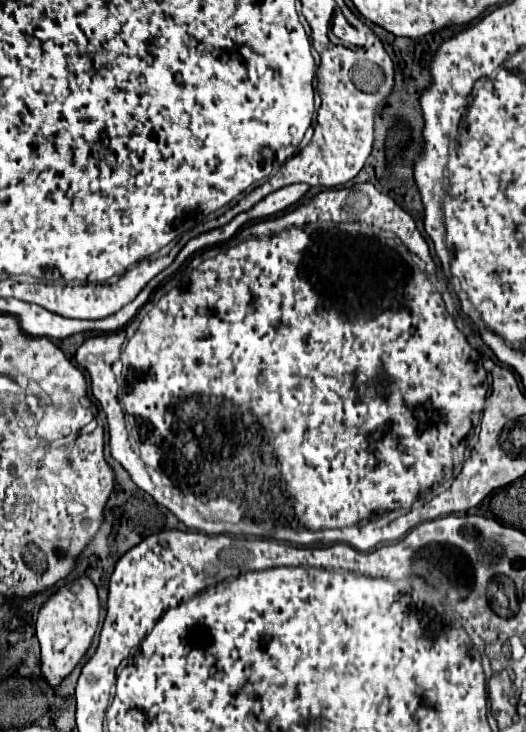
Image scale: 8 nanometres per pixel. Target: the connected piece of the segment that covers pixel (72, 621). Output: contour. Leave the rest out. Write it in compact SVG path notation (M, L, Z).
M86 575L78 577L78 581L58 587L42 605L36 621L36 635L42 647L42 675L50 685L58 685L82 659L96 633L98 619L100 603L96 585Z

